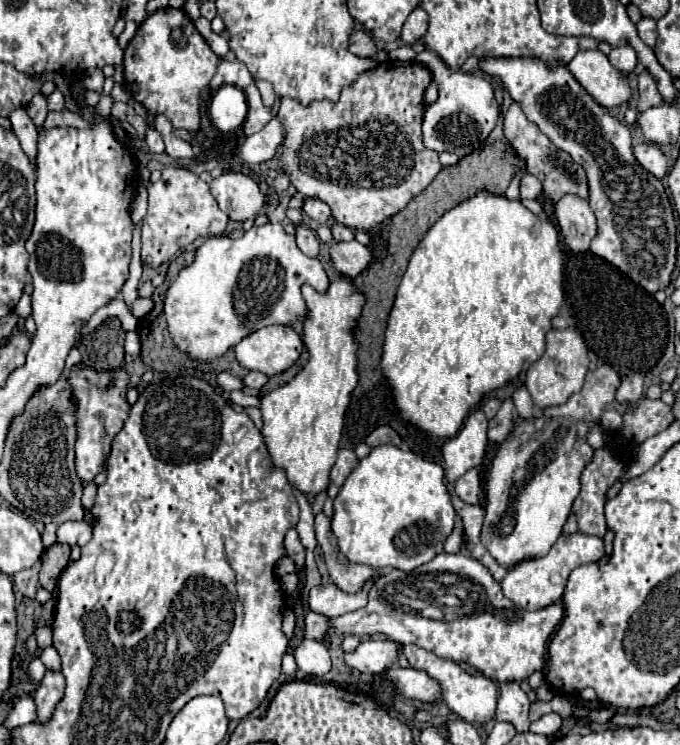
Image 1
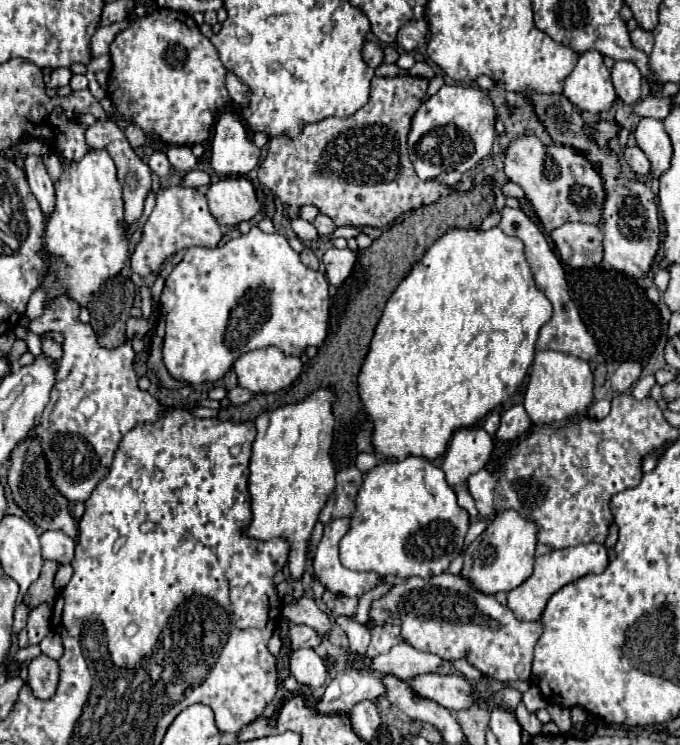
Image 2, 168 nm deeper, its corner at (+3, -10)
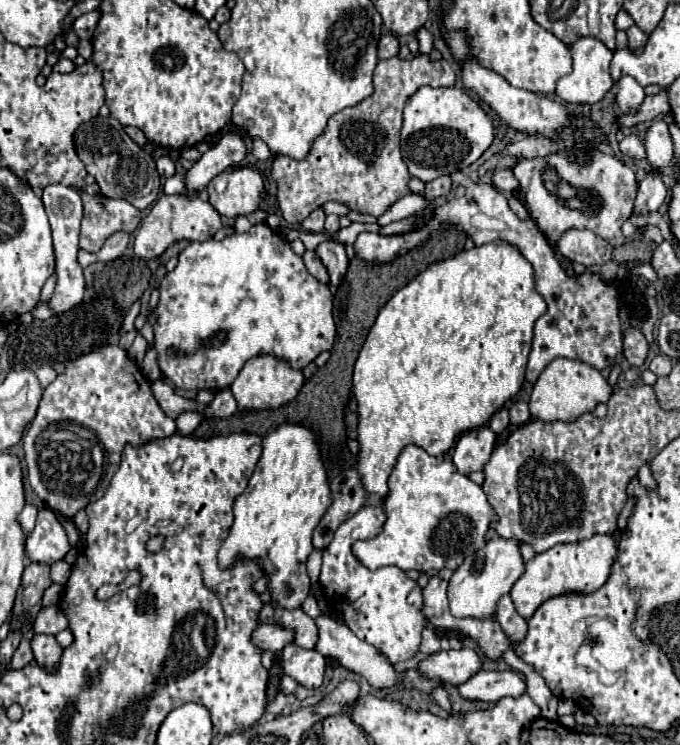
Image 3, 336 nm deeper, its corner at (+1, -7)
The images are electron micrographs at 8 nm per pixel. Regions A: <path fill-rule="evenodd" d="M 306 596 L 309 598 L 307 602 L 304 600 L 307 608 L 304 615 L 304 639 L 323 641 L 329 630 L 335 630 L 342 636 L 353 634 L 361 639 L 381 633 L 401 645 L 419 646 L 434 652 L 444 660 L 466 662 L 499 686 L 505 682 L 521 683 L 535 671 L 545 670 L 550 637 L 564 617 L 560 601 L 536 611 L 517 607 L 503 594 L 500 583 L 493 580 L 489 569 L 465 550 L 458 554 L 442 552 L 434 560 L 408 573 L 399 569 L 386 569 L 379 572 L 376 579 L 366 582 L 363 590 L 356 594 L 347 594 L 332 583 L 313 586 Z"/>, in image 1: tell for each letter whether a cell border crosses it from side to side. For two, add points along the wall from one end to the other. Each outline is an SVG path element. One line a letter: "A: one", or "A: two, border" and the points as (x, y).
A: two, border (374, 579), (368, 590), (366, 603), (358, 609), (337, 617), (307, 611)

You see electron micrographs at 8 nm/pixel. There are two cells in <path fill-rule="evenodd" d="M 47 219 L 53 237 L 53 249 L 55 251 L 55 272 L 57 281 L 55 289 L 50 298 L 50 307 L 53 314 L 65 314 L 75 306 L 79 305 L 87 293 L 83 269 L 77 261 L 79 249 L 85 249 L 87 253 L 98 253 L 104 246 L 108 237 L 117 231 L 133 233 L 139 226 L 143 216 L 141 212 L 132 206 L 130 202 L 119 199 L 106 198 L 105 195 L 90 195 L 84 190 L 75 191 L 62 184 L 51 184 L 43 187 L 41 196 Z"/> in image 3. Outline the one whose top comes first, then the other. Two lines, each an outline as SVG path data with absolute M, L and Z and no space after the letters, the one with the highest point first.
M51 184L48 187L43 187L41 199L52 232L53 249L55 251L55 272L58 277L55 283L56 288L49 301L50 307L53 314L65 314L65 311L70 311L70 309L73 309L85 299L84 290L87 293L83 269L80 267L76 257L79 252L83 200L78 191L62 184Z
M79 192L83 200L83 219L79 233L79 249L87 253L98 253L108 237L117 231L133 233L143 216L130 202L106 198L105 195L90 195Z

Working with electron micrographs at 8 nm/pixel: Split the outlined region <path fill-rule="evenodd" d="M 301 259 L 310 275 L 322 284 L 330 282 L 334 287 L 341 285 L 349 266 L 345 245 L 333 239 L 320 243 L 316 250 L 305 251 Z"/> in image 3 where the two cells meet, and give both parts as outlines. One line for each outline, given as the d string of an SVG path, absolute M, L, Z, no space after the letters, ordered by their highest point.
M329 239L316 247L316 255L328 270L329 282L338 287L344 280L349 266L349 259L346 256L345 245L339 241Z
M307 250L304 256L301 257L304 260L304 266L306 266L307 271L314 278L318 279L322 284L329 283L328 270L322 264L320 258L316 255L315 250Z

